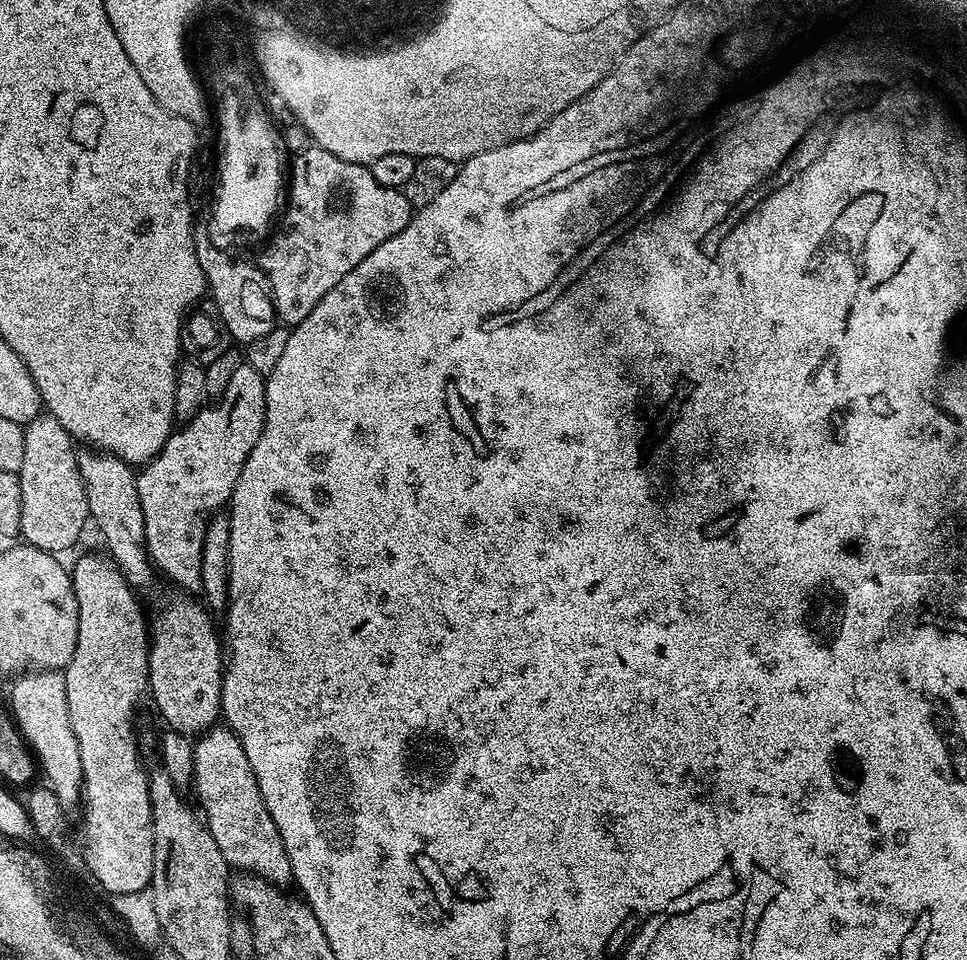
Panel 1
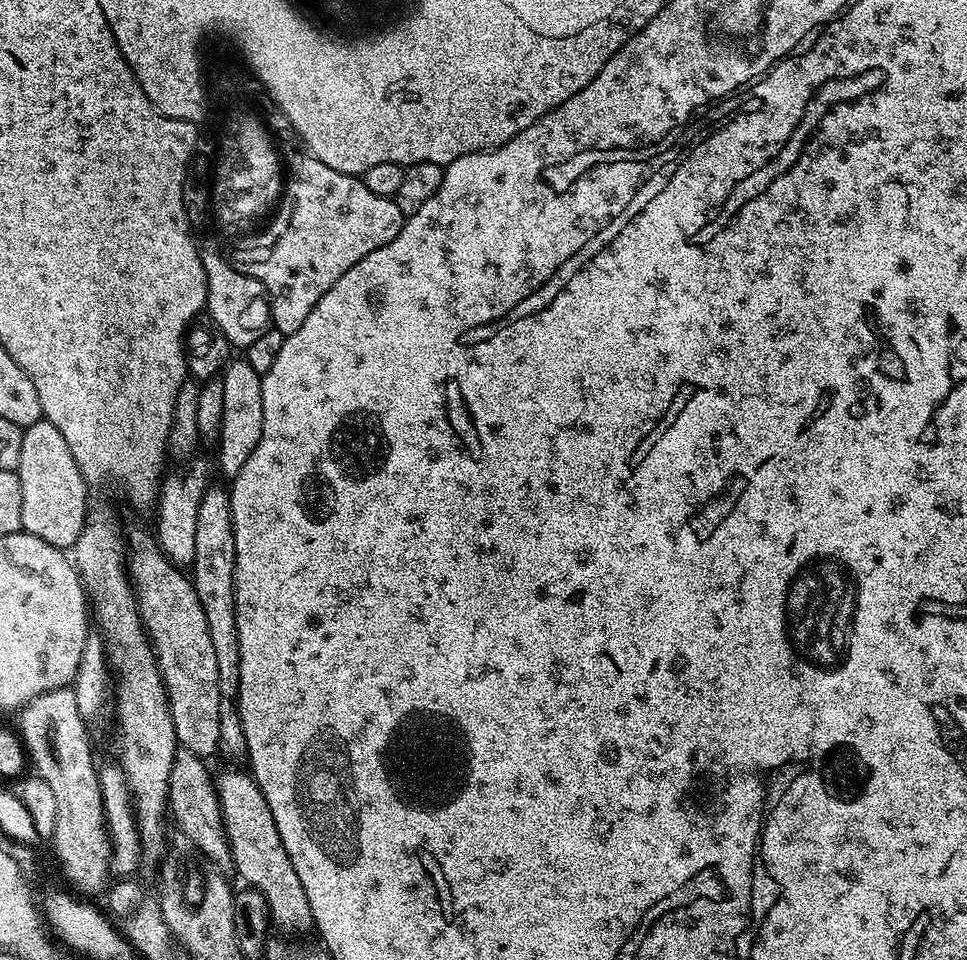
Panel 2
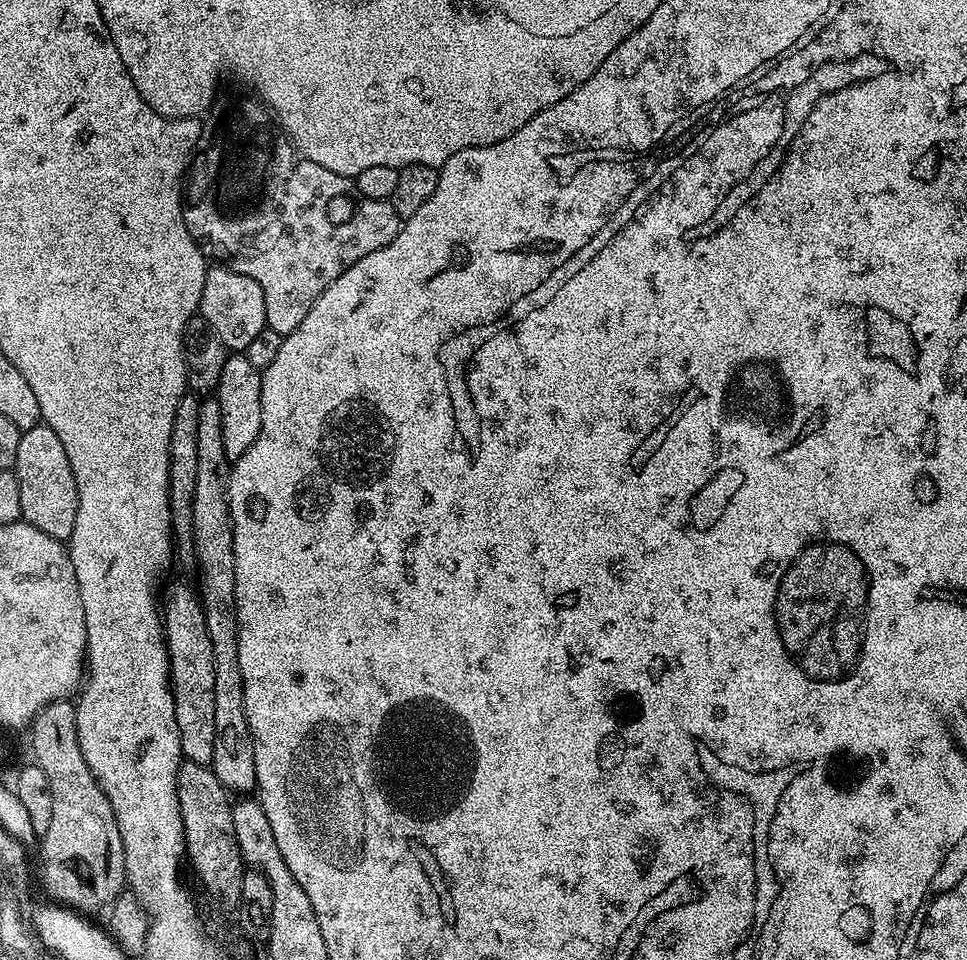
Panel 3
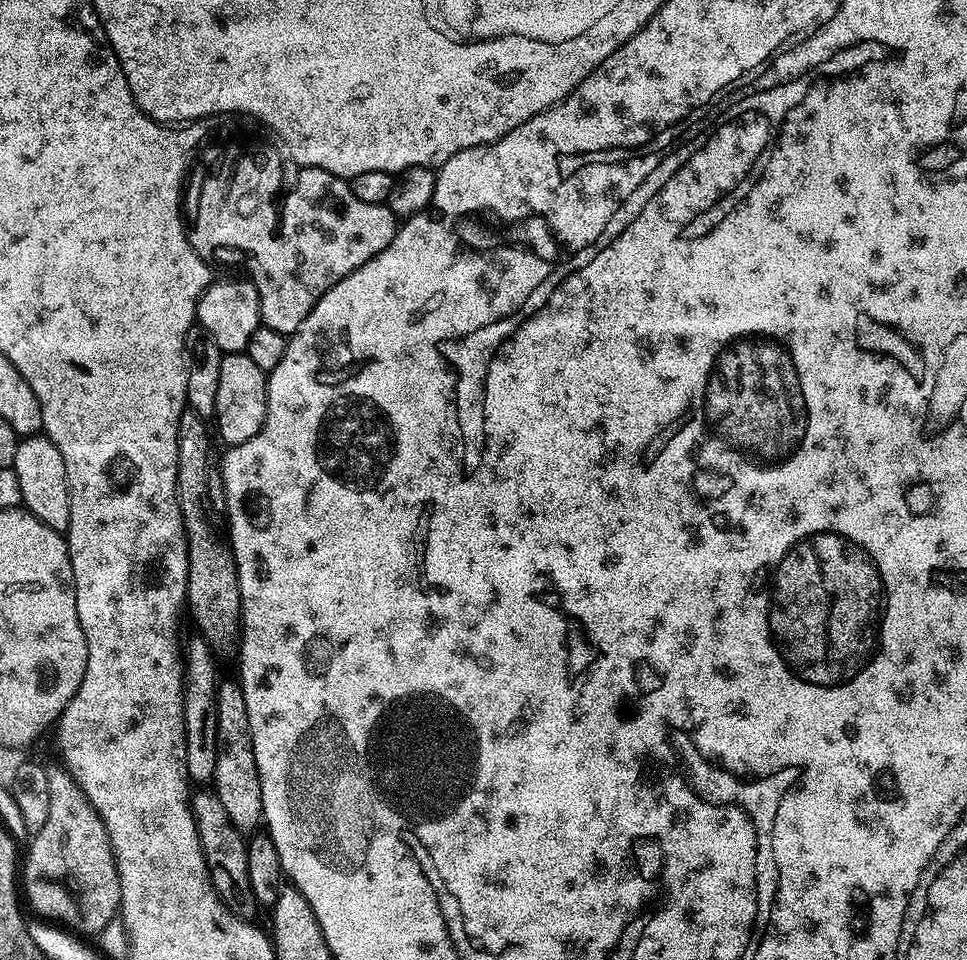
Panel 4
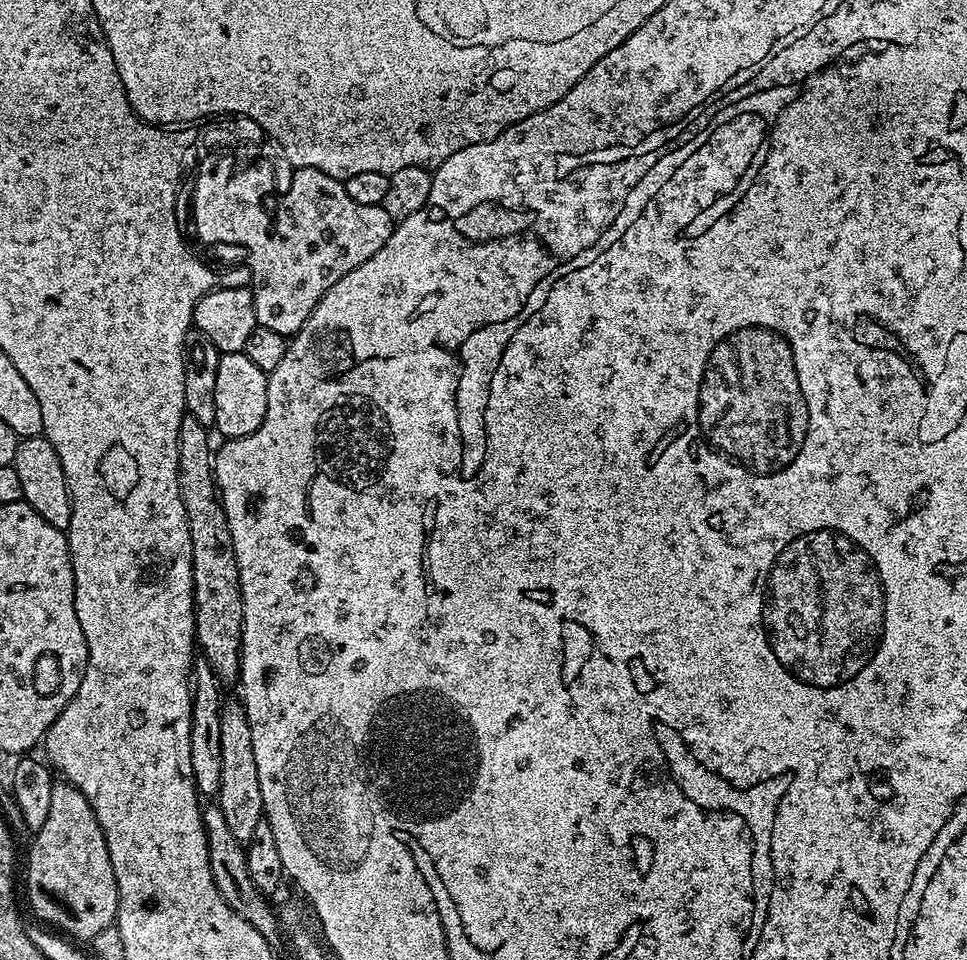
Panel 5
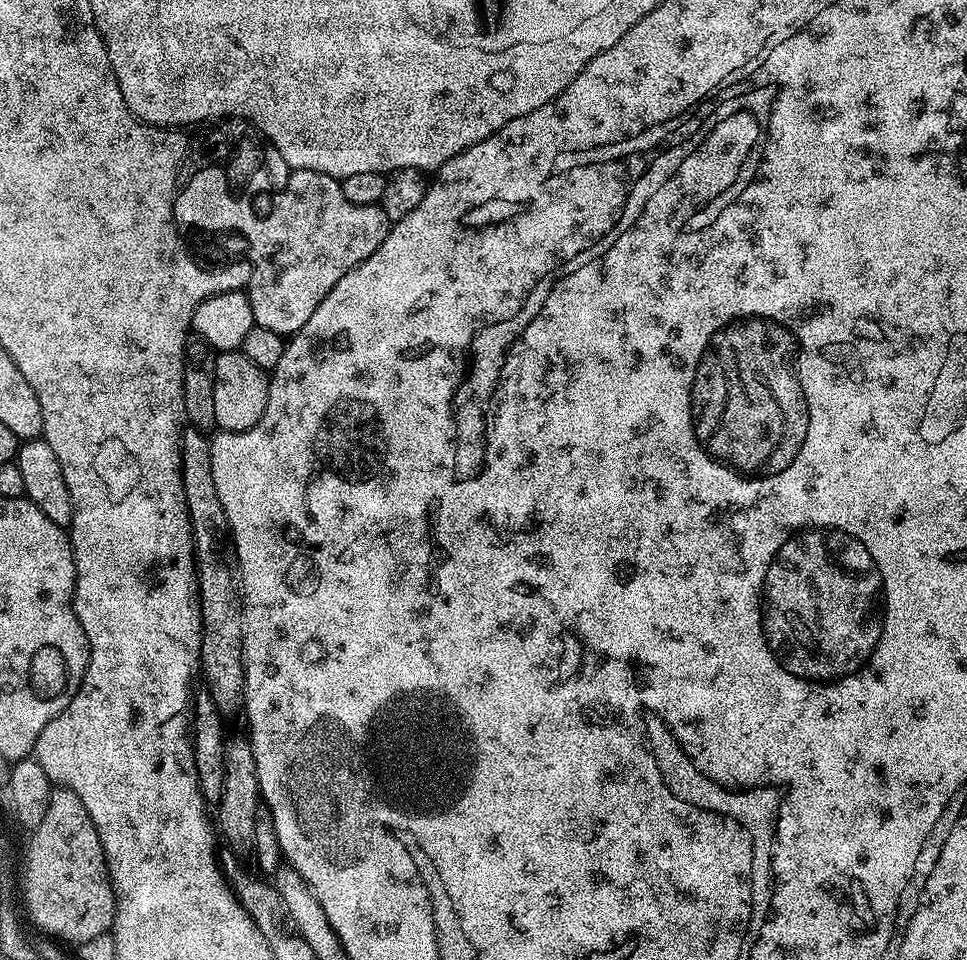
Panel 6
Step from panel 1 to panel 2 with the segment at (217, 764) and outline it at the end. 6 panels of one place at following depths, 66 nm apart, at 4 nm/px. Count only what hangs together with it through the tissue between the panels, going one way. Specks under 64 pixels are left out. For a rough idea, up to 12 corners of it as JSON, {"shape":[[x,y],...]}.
{"shape":[[215,775],[235,872],[284,930],[310,928],[306,890],[261,788]]}

